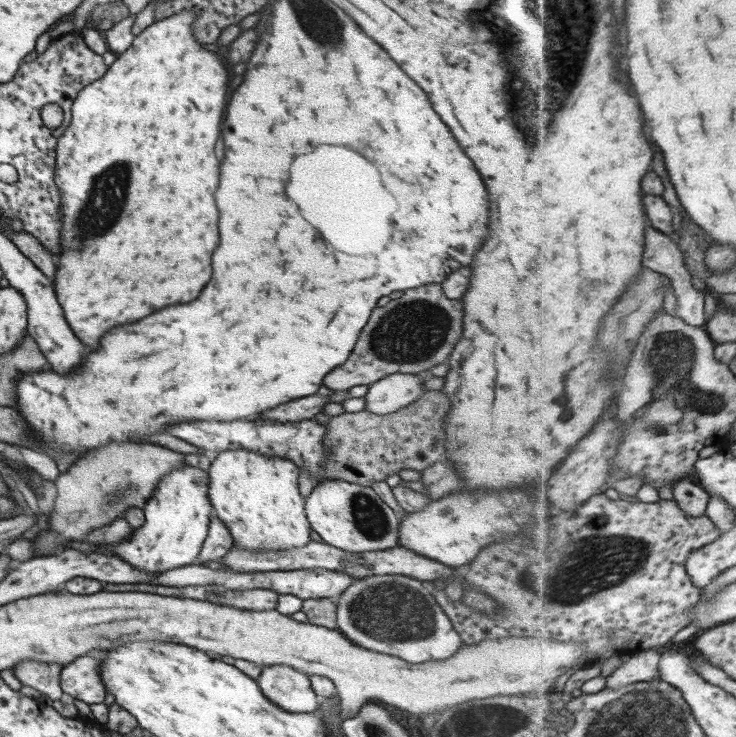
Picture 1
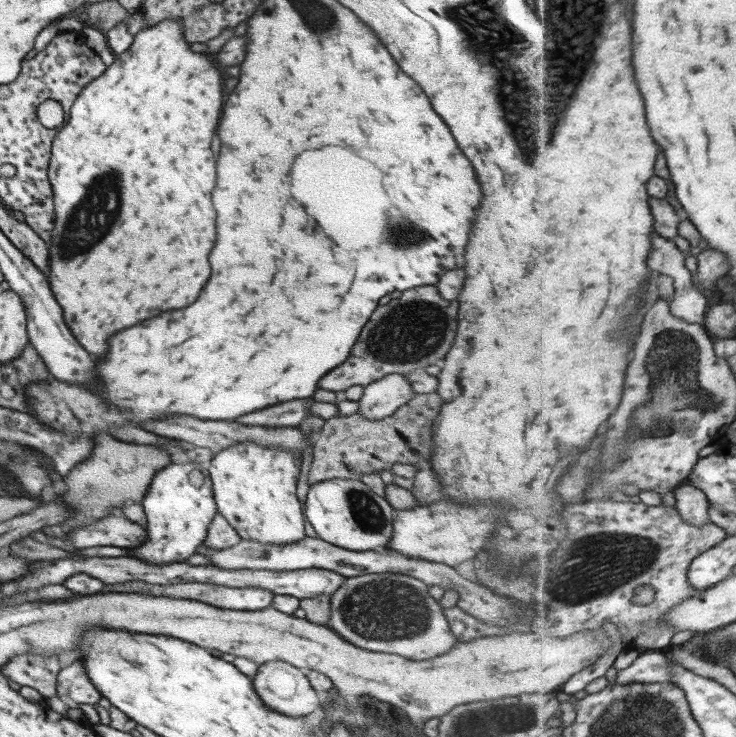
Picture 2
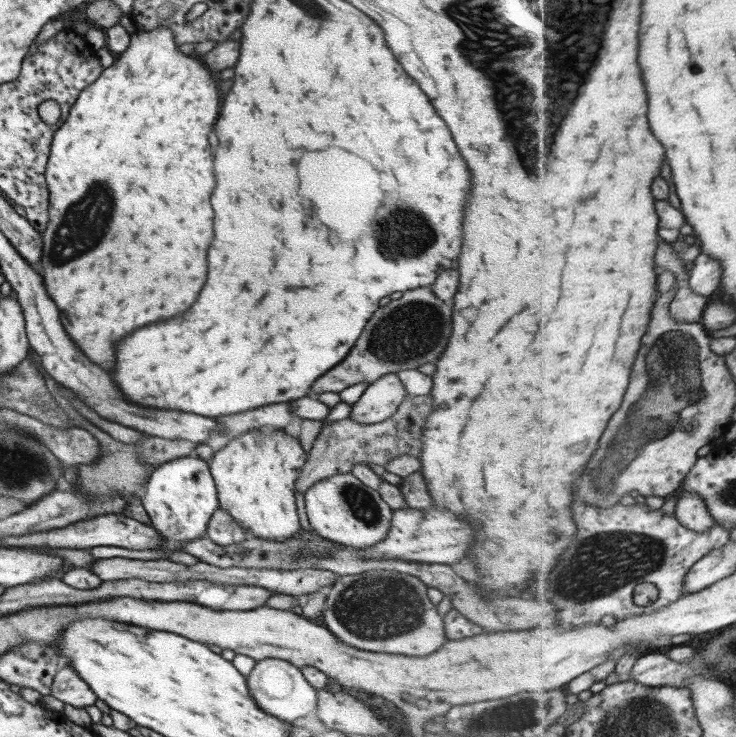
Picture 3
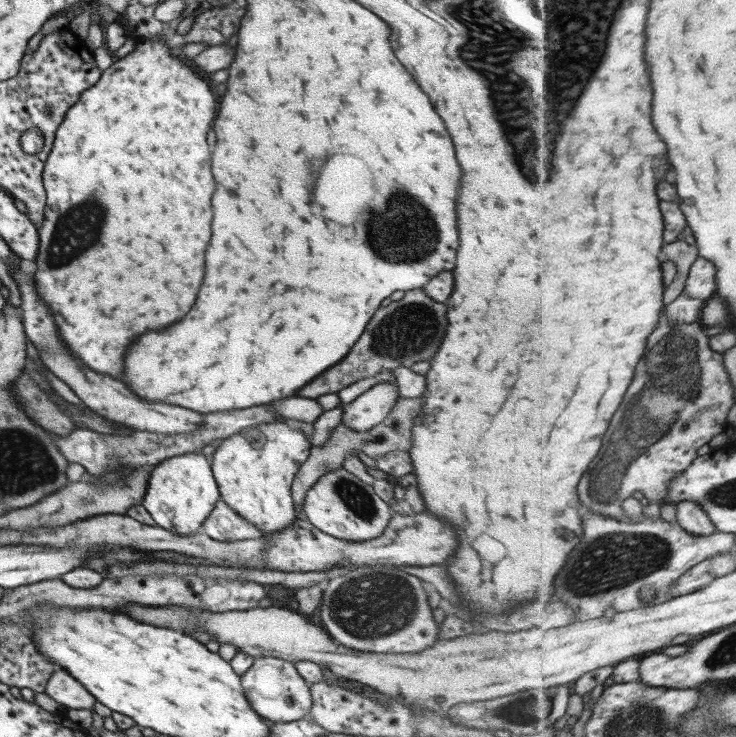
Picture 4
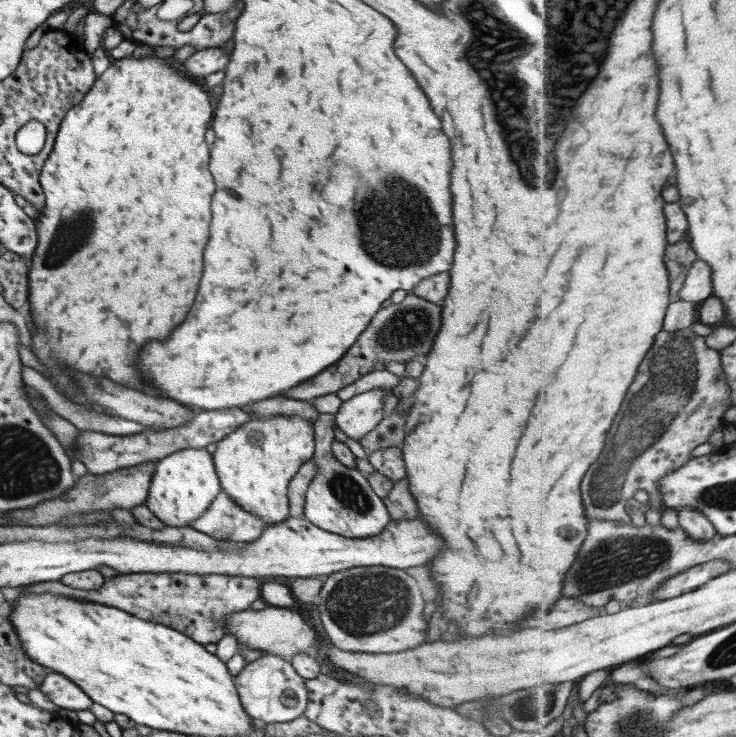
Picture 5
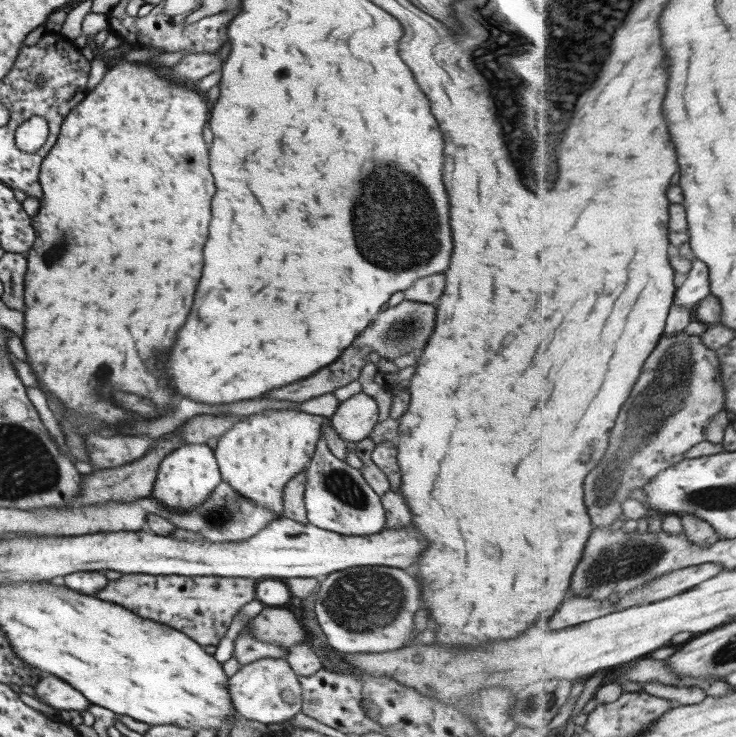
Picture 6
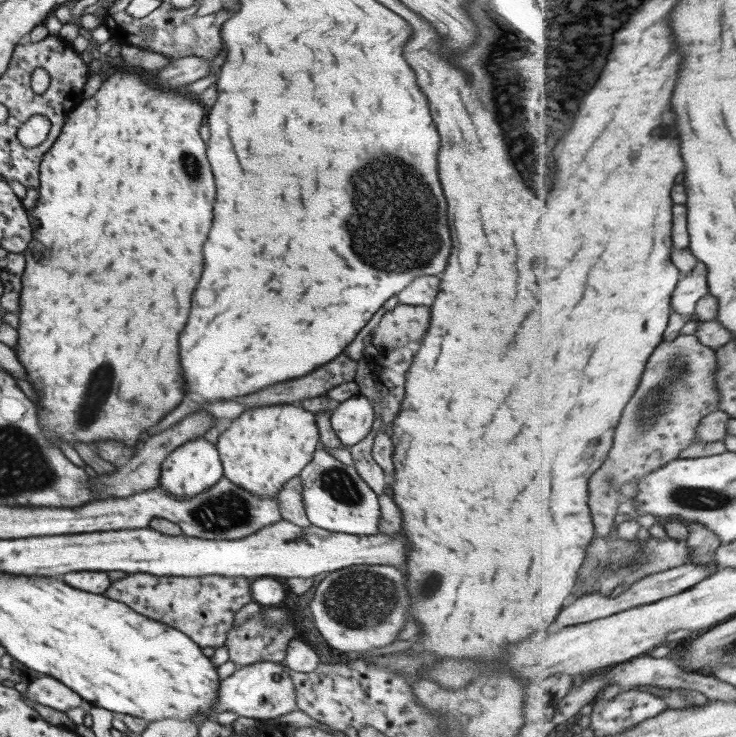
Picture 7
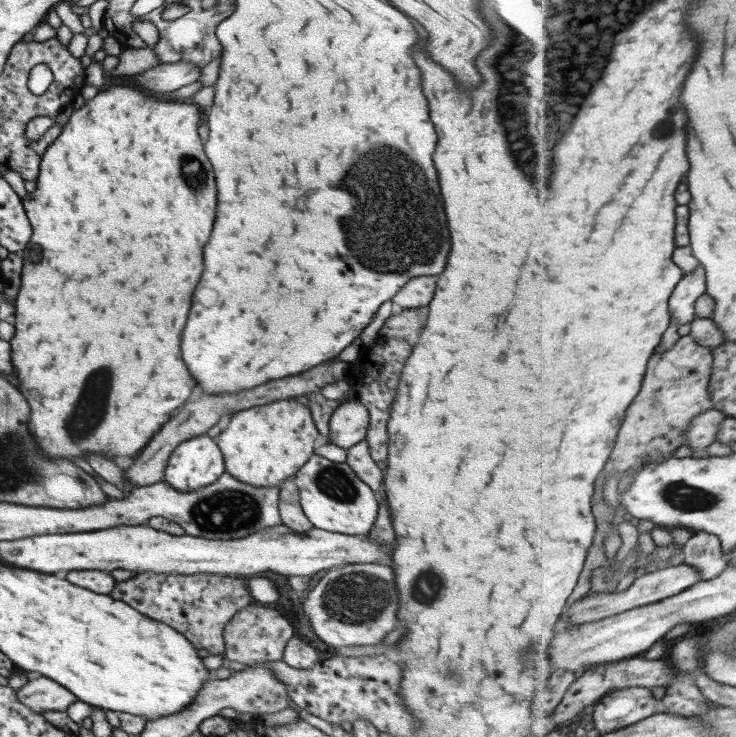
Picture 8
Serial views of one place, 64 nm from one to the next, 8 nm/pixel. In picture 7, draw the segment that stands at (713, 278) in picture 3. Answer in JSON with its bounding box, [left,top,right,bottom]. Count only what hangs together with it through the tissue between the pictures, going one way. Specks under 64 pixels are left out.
[672,262,710,322]

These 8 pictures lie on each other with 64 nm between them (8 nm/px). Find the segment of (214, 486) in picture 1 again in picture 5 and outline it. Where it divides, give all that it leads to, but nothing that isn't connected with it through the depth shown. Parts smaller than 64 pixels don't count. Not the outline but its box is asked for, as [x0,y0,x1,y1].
[211,416,314,526]

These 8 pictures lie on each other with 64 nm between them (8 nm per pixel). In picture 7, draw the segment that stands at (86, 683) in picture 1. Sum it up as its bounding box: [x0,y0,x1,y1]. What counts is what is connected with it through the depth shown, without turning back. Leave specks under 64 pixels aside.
[22,675,85,712]

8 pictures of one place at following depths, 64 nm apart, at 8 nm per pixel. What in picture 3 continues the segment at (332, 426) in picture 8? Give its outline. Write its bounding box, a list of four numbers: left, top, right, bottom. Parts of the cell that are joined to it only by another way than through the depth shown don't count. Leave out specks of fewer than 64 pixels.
[348,373,407,425]

